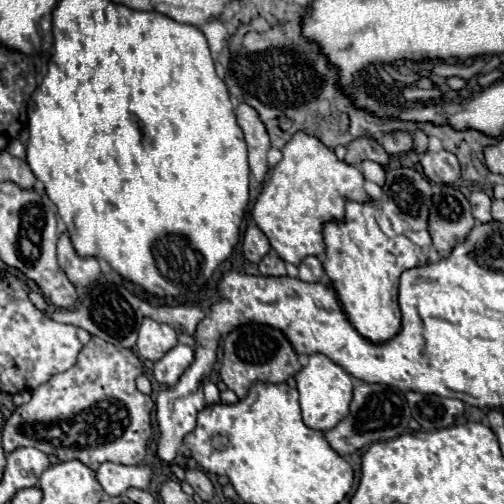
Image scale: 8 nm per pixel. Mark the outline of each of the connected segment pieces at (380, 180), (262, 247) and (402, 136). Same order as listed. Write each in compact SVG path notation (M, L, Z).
M362 161L362 163L360 163L360 169L362 169L362 175L364 175L366 179L374 181L376 185L384 185L384 175L386 175L386 171L384 171L382 165L378 165L378 163L374 163L374 161Z
M250 225L244 233L244 239L242 239L242 249L244 249L244 257L252 263L260 261L260 257L264 257L270 249L270 243L266 239L266 235L256 227L256 225Z
M394 131L394 133L384 133L382 135L382 147L390 155L398 155L404 151L412 149L412 135L408 131Z

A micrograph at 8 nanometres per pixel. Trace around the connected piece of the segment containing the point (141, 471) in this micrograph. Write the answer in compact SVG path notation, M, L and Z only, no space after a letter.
M106 461L98 467L98 481L102 489L110 495L122 495L128 487L138 487L138 489L148 489L152 477L157 469L157 463L148 465L122 465L122 463L112 463Z

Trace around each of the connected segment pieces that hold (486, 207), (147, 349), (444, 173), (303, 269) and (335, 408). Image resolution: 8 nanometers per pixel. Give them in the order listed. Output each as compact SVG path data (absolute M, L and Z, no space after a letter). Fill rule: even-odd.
M472 191L470 193L470 203L472 203L472 215L478 219L478 221L490 221L490 197L484 193L484 191Z
M144 319L138 329L138 353L142 359L158 361L168 349L176 345L176 331L166 323L156 323L154 319Z
M442 149L438 153L426 151L420 155L420 163L424 169L424 175L434 183L446 183L452 185L460 177L460 165L454 153Z
M314 255L306 257L306 259L298 265L298 269L300 269L300 279L306 281L306 283L316 283L316 281L324 281L324 279L326 279L326 277L324 277L326 273L324 273L324 267L322 267L320 259L314 257Z
M320 353L310 355L308 365L296 373L296 383L300 393L302 419L308 427L318 431L330 431L350 413L354 381L340 365L330 361L326 355L320 355Z

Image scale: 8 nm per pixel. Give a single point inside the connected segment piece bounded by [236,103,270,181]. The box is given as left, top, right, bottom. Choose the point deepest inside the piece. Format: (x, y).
(255, 133)

